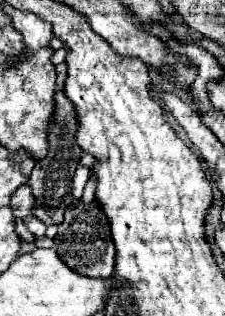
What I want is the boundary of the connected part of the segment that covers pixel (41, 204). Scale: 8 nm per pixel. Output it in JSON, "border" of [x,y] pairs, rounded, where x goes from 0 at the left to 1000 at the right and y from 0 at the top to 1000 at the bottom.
{"border":[[[258,285],[240,304],[240,354],[222,373],[222,405],[213,405],[213,487],[178,513],[160,513],[124,570],[124,589],[142,595],[160,620],[151,684],[178,690],[204,715],[267,709],[284,665],[329,639],[311,582],[329,563],[329,538],[347,532],[364,500],[364,468],[338,456],[338,418],[347,418],[347,354],[329,329],[302,316],[293,291]]]}

